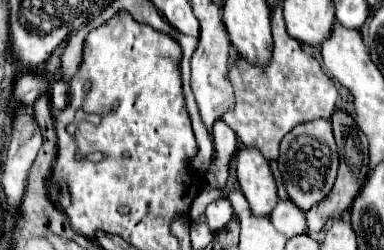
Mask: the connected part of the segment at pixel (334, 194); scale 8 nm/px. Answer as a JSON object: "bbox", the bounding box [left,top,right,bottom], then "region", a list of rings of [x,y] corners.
{"bbox":[306,110,368,232],"region":[[[336,110],[330,118],[332,126],[334,126],[334,138],[336,138],[336,144],[338,144],[338,154],[340,154],[340,170],[338,170],[338,178],[336,178],[336,184],[332,188],[332,192],[316,206],[312,206],[308,212],[306,212],[306,226],[310,232],[318,232],[324,222],[334,216],[334,214],[340,214],[344,212],[346,208],[352,206],[360,186],[364,184],[366,180],[366,174],[368,174],[368,142],[366,142],[366,136],[364,132],[358,130],[354,118],[346,112],[346,110]]]}

